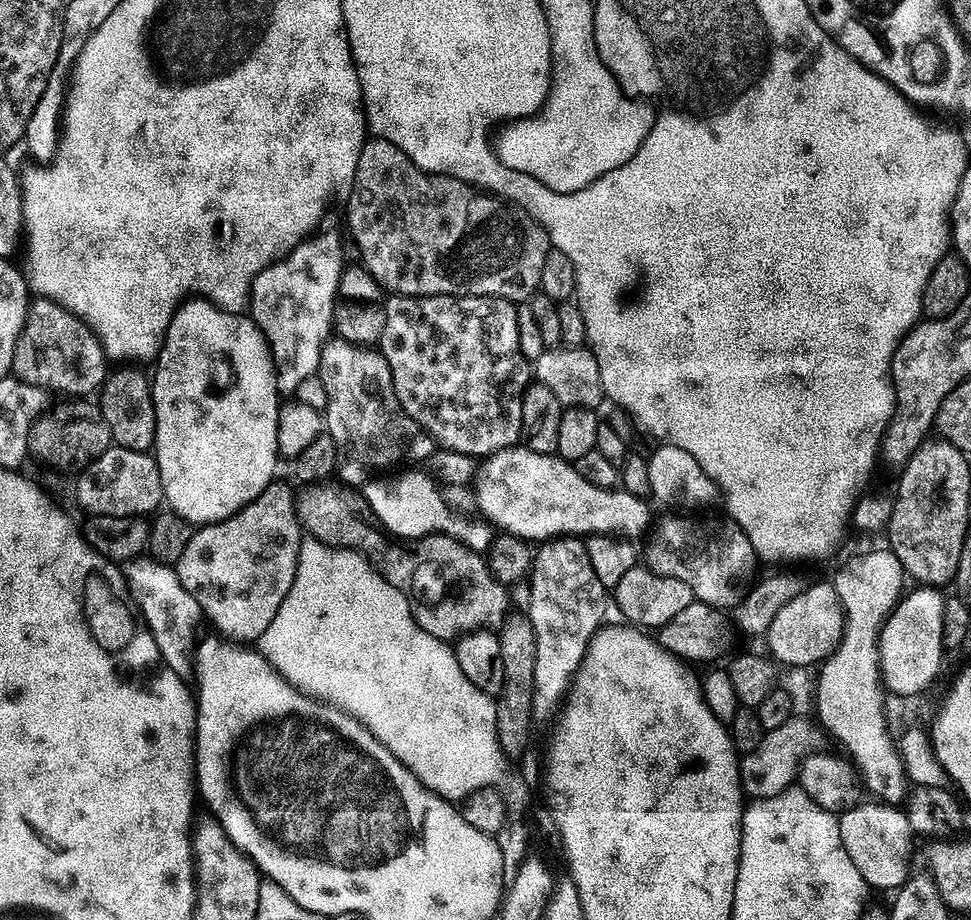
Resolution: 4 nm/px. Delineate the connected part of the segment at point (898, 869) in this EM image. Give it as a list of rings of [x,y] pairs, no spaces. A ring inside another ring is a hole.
[[[869,801],[852,805],[839,815],[839,833],[842,834],[846,854],[858,868],[865,885],[892,892],[900,888],[912,873],[916,835],[903,809],[897,805]]]

